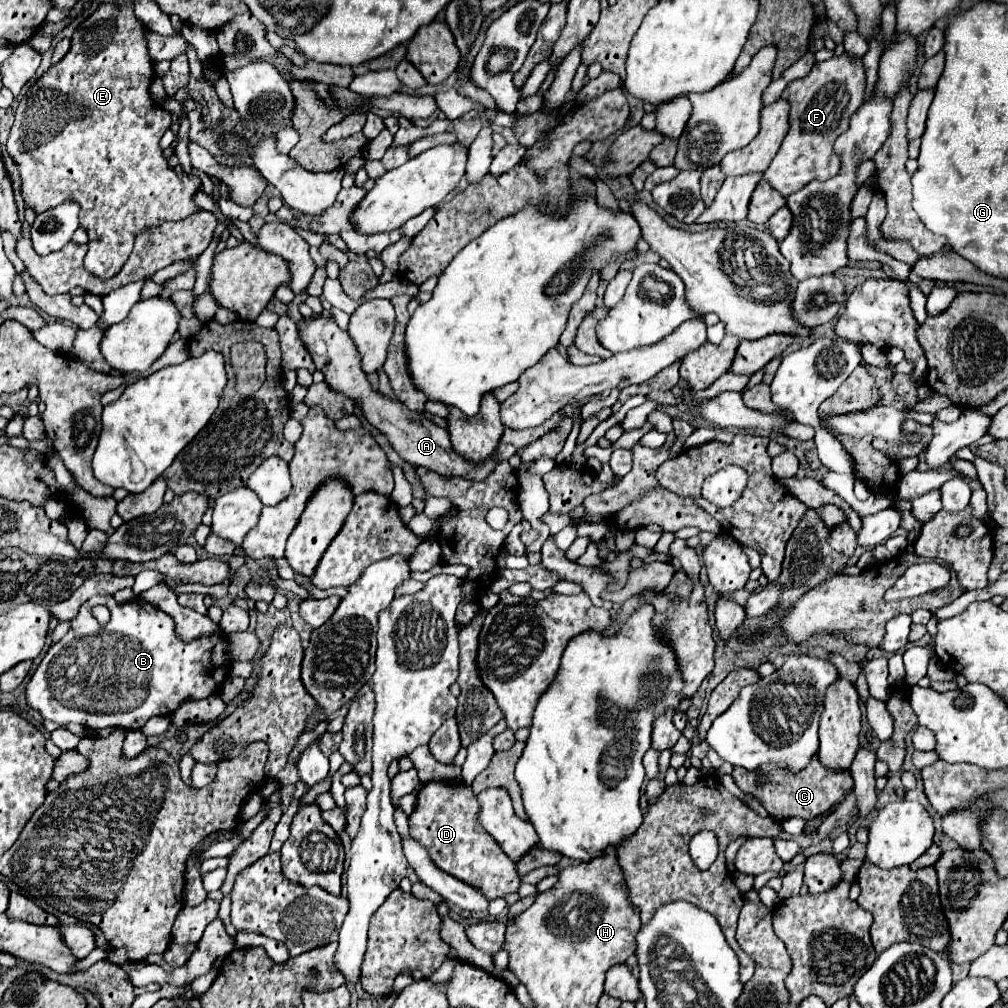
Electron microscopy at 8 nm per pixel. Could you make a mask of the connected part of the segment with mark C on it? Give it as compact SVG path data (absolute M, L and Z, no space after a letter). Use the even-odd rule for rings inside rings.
M817 757L809 763L807 769L803 769L797 775L789 775L787 771L781 771L771 765L765 765L759 771L747 771L743 767L735 767L731 775L743 793L749 793L755 799L759 799L765 811L779 821L789 817L801 817L801 819L819 817L821 813L831 811L853 789L853 777L849 771L829 771L819 763Z

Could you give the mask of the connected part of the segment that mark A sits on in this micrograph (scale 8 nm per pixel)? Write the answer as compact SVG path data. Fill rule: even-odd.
M313 315L311 319L301 319L297 323L297 331L299 331L301 343L313 357L315 367L325 375L325 383L329 383L329 387L333 391L343 393L345 397L353 399L361 407L363 417L387 437L387 441L391 443L391 447L397 451L397 455L403 461L407 461L413 467L425 467L425 469L435 471L445 477L467 475L469 479L481 481L481 479L485 479L485 475L489 475L489 469L485 465L467 463L453 451L449 433L443 427L435 425L421 413L409 411L403 403L373 391L367 381L367 375L361 369L361 357L357 355L357 347L353 343L353 339L349 337L347 331L339 329L333 319L327 319L323 315Z

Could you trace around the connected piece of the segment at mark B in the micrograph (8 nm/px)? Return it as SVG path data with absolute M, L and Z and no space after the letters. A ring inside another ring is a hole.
M95 595L87 599L79 615L71 621L65 637L51 645L37 671L27 683L27 701L37 709L43 719L63 723L79 723L83 727L121 727L141 729L155 715L171 715L185 699L205 699L211 693L221 691L231 671L231 659L227 655L227 637L213 633L201 635L189 643L181 641L175 633L173 619L159 607L135 597L127 603L117 603L113 597ZM105 605L111 611L111 621L101 627L91 615L91 607Z

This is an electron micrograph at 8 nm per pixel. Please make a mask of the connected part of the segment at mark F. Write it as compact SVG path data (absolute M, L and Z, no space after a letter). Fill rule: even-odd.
M849 55L831 57L829 61L815 63L807 77L789 83L783 99L789 101L789 133L785 135L779 153L771 161L763 179L777 189L783 197L799 191L813 179L831 179L841 169L841 161L833 151L835 139L847 131L851 115L861 107L865 95L865 69L861 59Z

